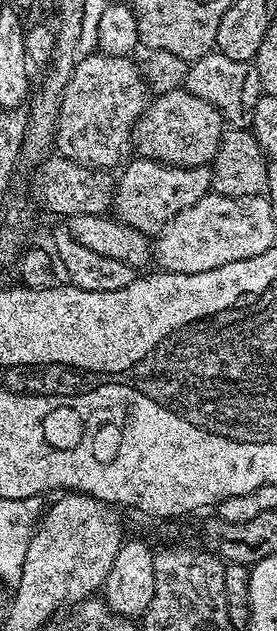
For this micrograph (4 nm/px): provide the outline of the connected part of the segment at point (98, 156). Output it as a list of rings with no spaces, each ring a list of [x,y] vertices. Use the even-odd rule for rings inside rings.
[[[100,52],[78,57],[75,72],[71,72],[71,80],[67,80],[63,102],[59,104],[55,150],[60,157],[70,158],[81,166],[93,166],[96,170],[120,167],[126,161],[125,153],[130,153],[135,124],[151,101],[151,91],[145,85],[141,67],[133,61],[132,57],[107,56]]]

